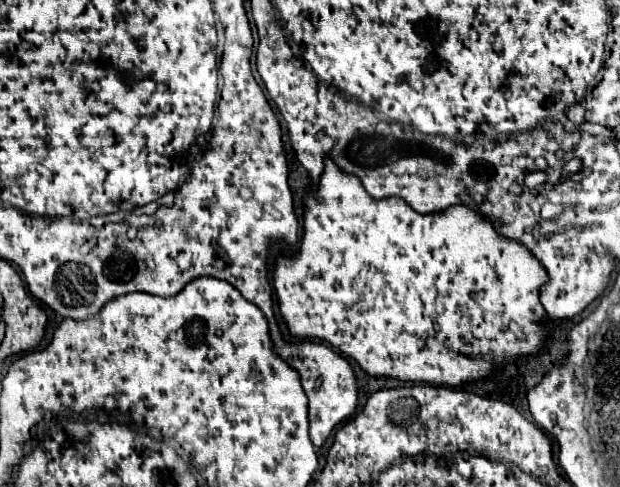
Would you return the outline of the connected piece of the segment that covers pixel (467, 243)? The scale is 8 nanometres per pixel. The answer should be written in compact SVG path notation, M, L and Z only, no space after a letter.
M326 159L324 175L320 177L318 191L310 193L306 199L306 211L304 211L304 237L294 253L284 253L276 261L274 269L274 289L278 295L280 313L288 323L288 329L292 335L298 337L318 337L340 349L344 355L356 359L360 367L368 375L388 375L402 381L426 381L436 385L460 385L462 381L474 381L482 379L492 371L492 363L500 365L508 361L508 355L532 355L538 353L544 345L546 331L540 325L540 319L544 315L544 307L538 299L538 289L542 283L548 281L548 275L544 267L534 259L526 247L522 247L516 241L510 241L506 237L500 237L488 219L484 219L480 213L472 211L470 207L458 205L450 207L442 213L434 215L420 215L416 213L404 199L390 197L390 199L372 199L362 183L358 183L356 175L342 173L330 159Z

